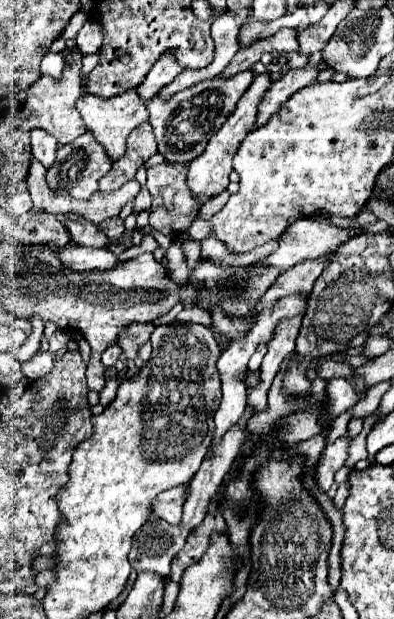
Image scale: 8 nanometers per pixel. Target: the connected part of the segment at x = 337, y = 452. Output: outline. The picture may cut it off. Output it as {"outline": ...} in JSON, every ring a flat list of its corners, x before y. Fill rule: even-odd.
{"outline":[[342,435,342,437,338,437,334,443,330,443,330,445,324,449,322,459,320,459,320,463,318,463,318,473,316,473,318,485,320,485,324,491,328,491,330,485,334,483,334,473,344,465,344,461,346,461,346,457,348,457,348,447,350,447,352,441,354,441,352,437]]}

